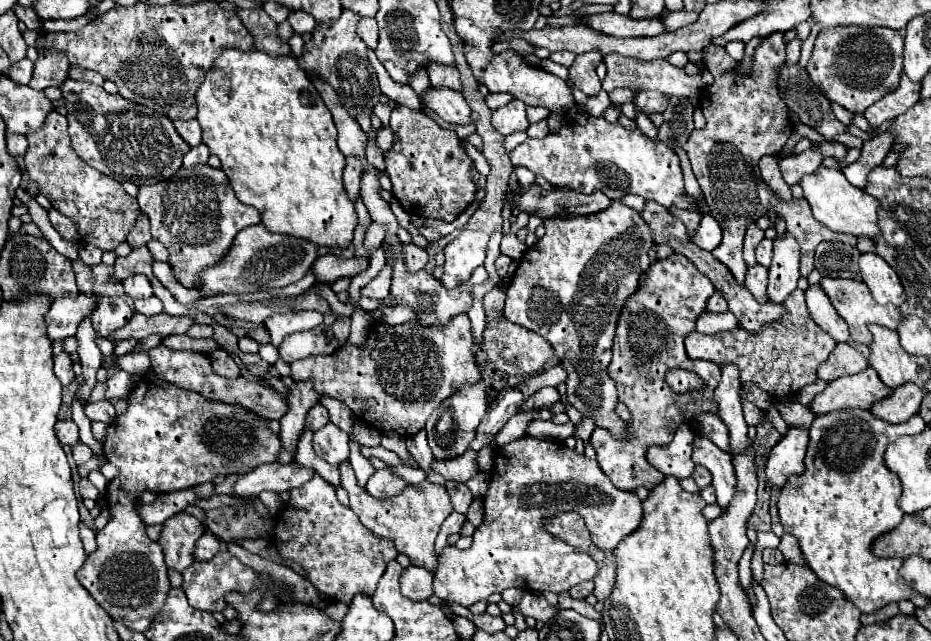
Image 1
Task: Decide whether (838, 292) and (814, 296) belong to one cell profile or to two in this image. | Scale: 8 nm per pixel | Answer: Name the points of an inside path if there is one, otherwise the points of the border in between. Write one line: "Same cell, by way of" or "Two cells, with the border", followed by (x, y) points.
Two cells, with the border (819, 284), (829, 296), (837, 313), (847, 323), (850, 342)

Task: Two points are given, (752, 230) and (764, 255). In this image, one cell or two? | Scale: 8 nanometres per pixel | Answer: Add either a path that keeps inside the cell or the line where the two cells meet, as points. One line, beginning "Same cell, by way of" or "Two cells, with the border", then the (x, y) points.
Two cells, with the border (757, 263), (755, 257), (755, 247), (765, 238)

